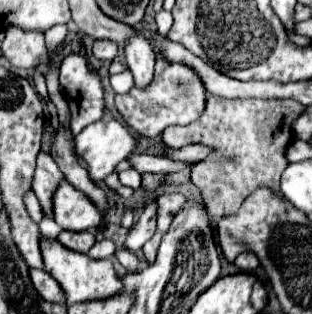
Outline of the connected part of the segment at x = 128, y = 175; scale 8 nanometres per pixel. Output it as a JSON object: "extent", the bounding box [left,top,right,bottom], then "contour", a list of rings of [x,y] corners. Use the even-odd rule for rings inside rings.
{"extent":[118,170,140,190],"contour":[[[124,170],[124,172],[120,172],[118,176],[120,176],[120,182],[122,182],[124,186],[130,186],[130,188],[134,188],[134,190],[140,188],[140,172],[136,172],[136,170]]]}

